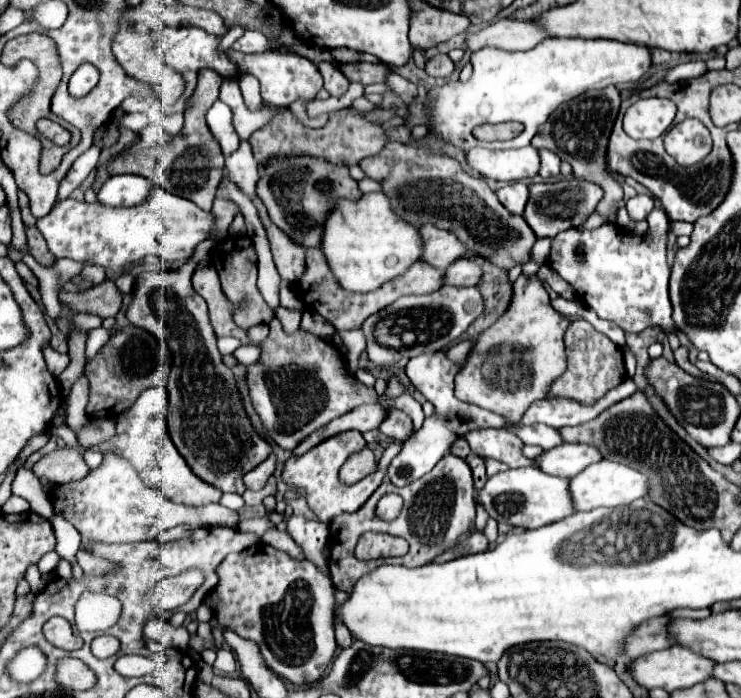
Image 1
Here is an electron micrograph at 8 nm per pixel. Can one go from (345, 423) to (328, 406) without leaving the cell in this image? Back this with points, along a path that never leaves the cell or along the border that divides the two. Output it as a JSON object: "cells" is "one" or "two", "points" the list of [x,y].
{"cells":"two","points":[[292,451],[305,437],[314,433],[317,429],[322,429],[327,423],[342,417],[345,413],[350,413],[361,405],[378,403]]}

